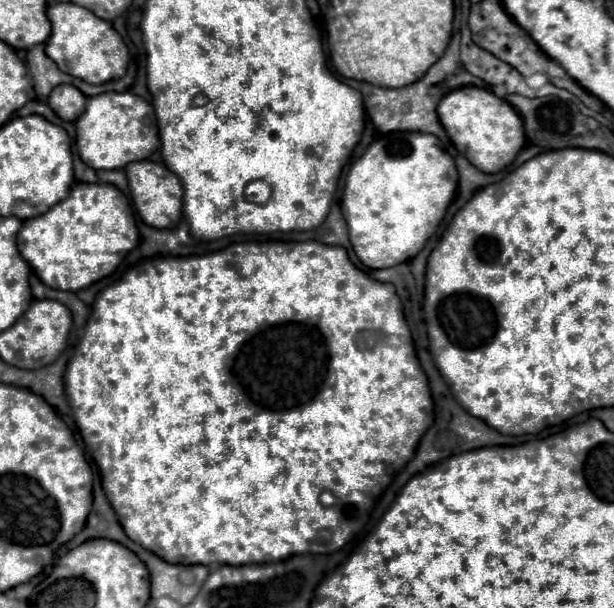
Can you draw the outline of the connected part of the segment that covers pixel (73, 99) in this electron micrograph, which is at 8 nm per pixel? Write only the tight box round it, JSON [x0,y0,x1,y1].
[47,85,85,121]

